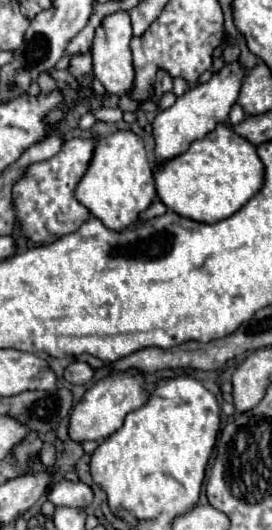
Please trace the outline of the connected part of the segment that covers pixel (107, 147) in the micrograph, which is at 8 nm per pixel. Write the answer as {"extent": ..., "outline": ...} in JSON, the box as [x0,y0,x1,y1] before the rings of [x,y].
{"extent":[75,131,157,231],"outline":[[[117,131],[99,139],[89,169],[75,189],[75,197],[91,211],[91,215],[101,219],[105,227],[111,227],[111,231],[123,231],[123,227],[135,223],[157,197],[153,169],[147,161],[141,137],[131,131]]]}

